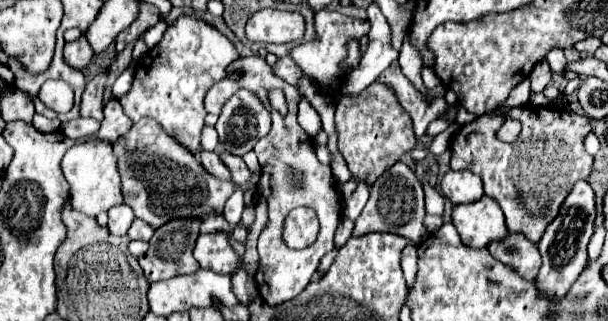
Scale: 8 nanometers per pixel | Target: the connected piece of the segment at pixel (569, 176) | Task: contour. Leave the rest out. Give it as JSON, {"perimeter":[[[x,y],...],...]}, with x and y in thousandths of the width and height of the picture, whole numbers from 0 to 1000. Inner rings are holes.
{"perimeter":[[[862,327],[845,333],[836,352],[799,352],[776,383],[757,389],[743,421],[740,520],[783,539],[796,570],[796,601],[816,620],[826,645],[832,707],[862,726],[875,757],[885,757],[941,576],[970,545],[974,489],[957,452],[964,414],[970,414],[970,377],[957,358],[931,352],[928,340]],[[832,364],[845,364],[859,383],[859,414],[845,452],[813,427]]]}

